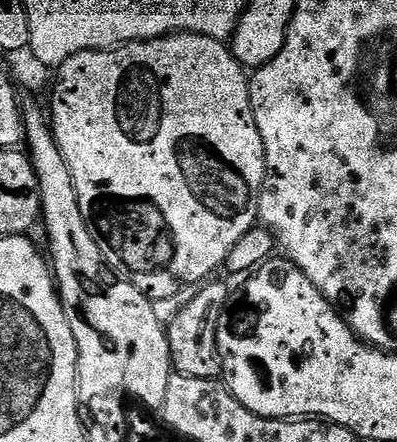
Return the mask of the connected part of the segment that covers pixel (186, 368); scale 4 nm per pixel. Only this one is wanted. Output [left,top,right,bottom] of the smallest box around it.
[167,280,231,379]

